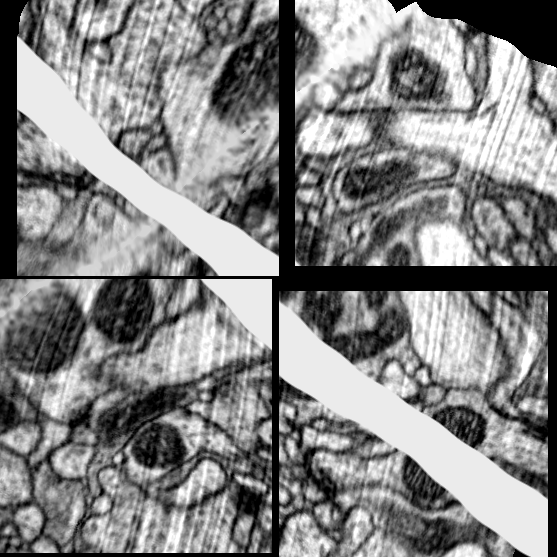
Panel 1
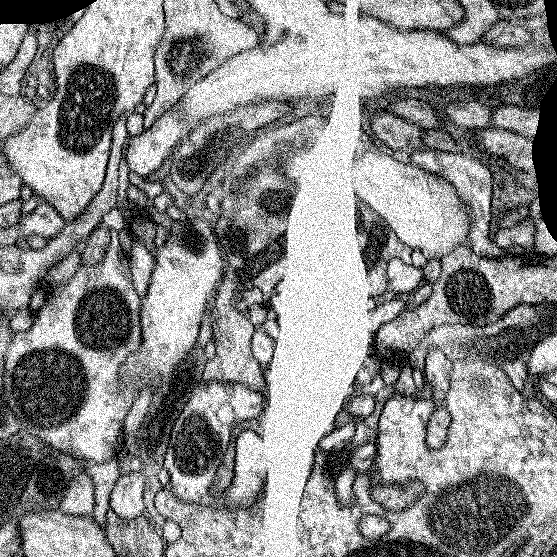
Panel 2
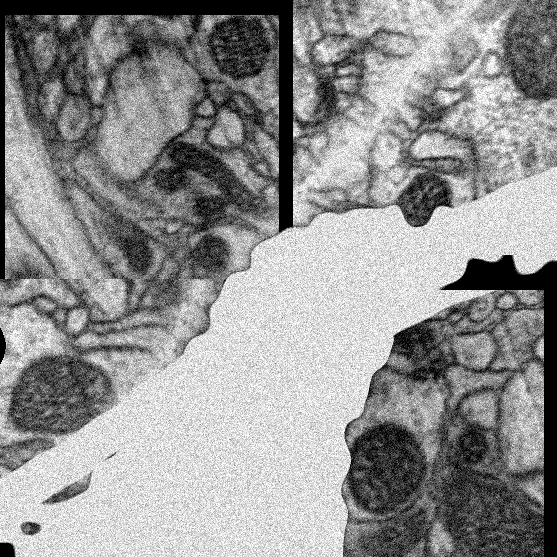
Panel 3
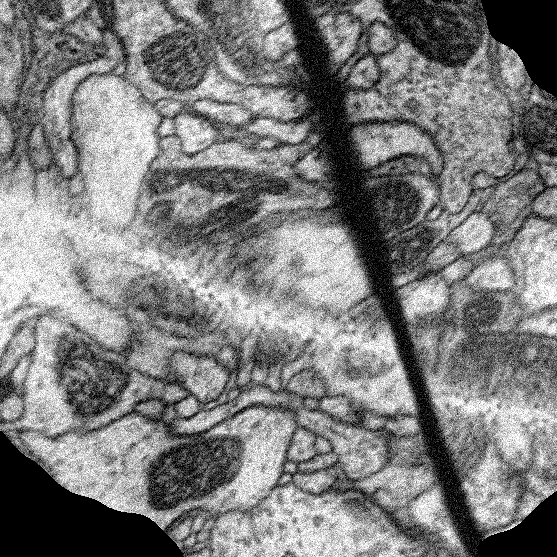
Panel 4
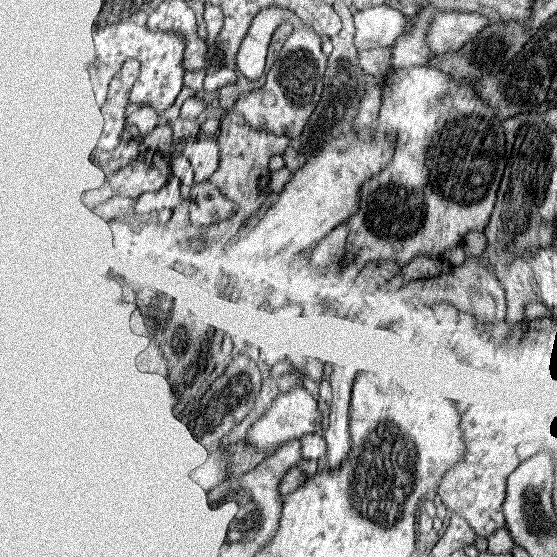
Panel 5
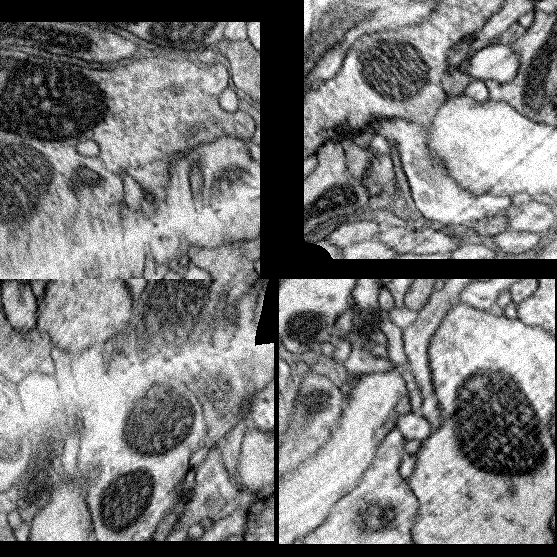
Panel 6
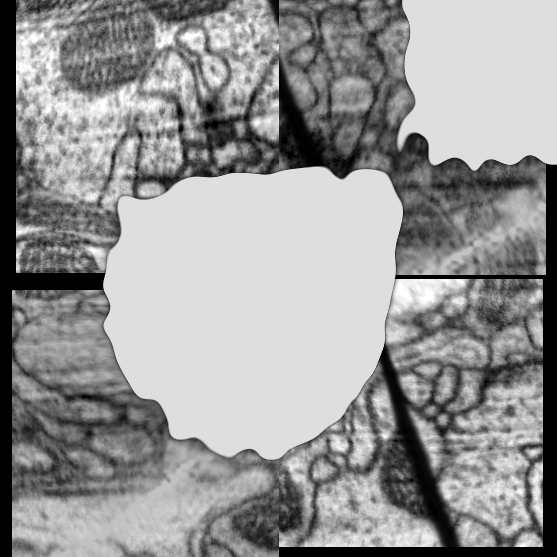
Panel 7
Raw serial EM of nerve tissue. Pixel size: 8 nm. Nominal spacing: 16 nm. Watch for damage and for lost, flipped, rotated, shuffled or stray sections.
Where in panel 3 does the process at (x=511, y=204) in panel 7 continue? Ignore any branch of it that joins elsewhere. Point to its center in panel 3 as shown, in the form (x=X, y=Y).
(x=440, y=543)

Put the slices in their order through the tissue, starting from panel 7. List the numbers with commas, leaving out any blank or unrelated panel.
7, 4, 5, 1, 2, 3, 6

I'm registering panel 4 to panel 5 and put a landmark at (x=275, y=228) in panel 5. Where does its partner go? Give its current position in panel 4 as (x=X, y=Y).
(x=332, y=243)

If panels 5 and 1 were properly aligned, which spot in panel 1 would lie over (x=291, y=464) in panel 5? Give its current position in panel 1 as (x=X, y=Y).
(x=352, y=92)

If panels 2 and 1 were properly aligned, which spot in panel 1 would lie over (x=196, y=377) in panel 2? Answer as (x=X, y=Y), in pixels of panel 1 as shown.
(x=179, y=403)

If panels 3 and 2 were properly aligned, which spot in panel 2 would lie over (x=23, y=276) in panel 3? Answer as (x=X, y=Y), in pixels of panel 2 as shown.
(x=194, y=49)

